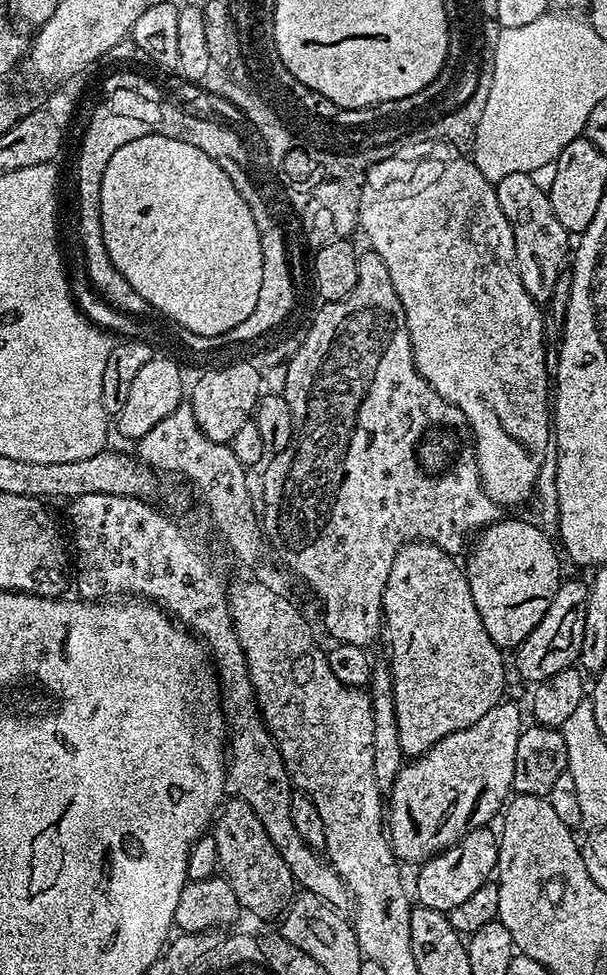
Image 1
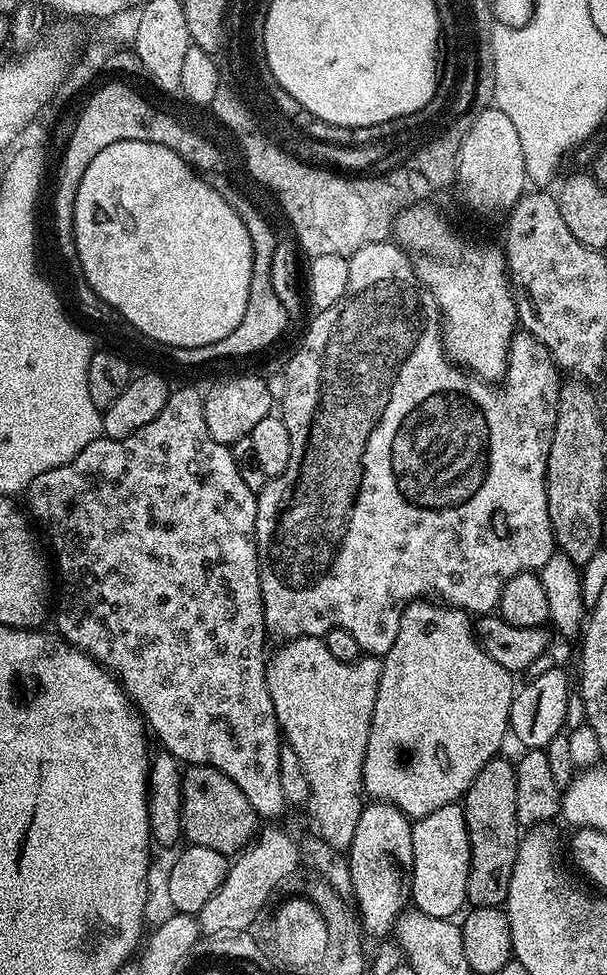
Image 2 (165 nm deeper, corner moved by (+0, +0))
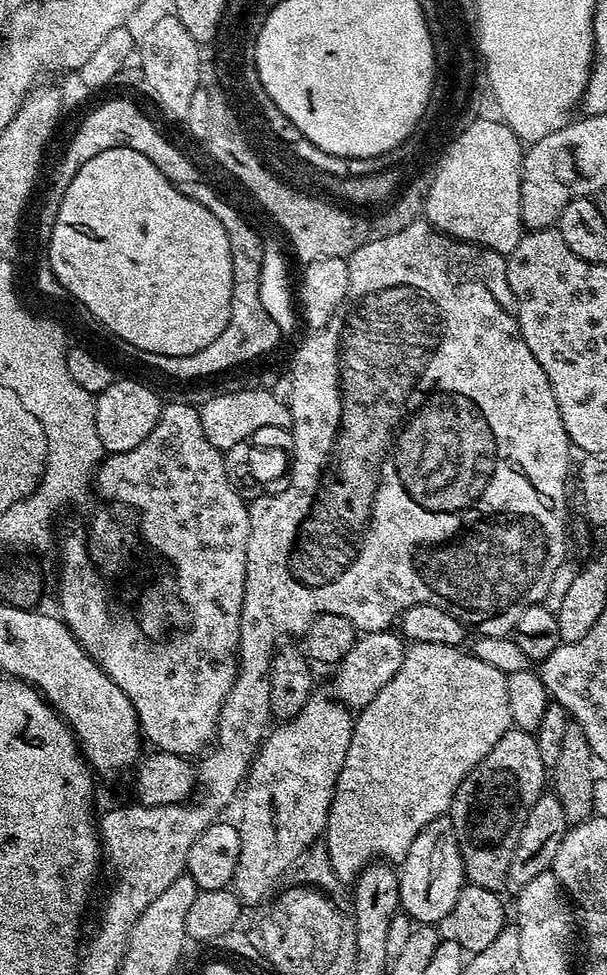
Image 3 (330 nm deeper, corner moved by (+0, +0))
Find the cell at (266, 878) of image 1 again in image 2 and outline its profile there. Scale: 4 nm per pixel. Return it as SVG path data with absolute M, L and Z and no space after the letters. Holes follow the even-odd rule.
M194 764L183 769L180 777L182 790L182 810L180 827L188 844L210 846L223 856L232 858L244 851L252 843L258 831L258 817L254 806L222 770L208 764Z

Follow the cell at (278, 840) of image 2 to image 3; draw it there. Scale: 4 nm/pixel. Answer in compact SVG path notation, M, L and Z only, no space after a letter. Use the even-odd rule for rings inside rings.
M314 694L306 702L306 706L298 710L295 718L277 723L265 735L260 750L252 759L251 768L248 769L248 779L242 785L244 805L240 808L240 820L238 819L242 854L238 856L234 881L234 891L245 905L256 904L260 899L263 901L271 897L276 883L284 879L286 869L307 848L317 843L328 827L332 792L336 788L342 762L346 762L346 750L350 750L354 723L353 713L339 700L328 696Z

